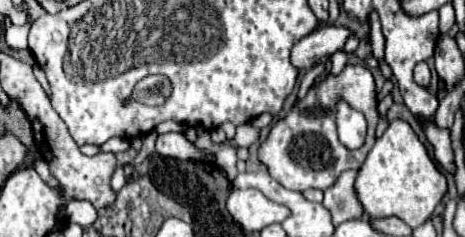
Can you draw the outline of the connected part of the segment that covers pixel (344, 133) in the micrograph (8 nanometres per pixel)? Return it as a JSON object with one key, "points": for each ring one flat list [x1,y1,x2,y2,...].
{"points":[[340,100,336,107,336,119,340,143,348,149,360,149,366,137,366,119,362,117,362,113,352,113,350,105]]}

